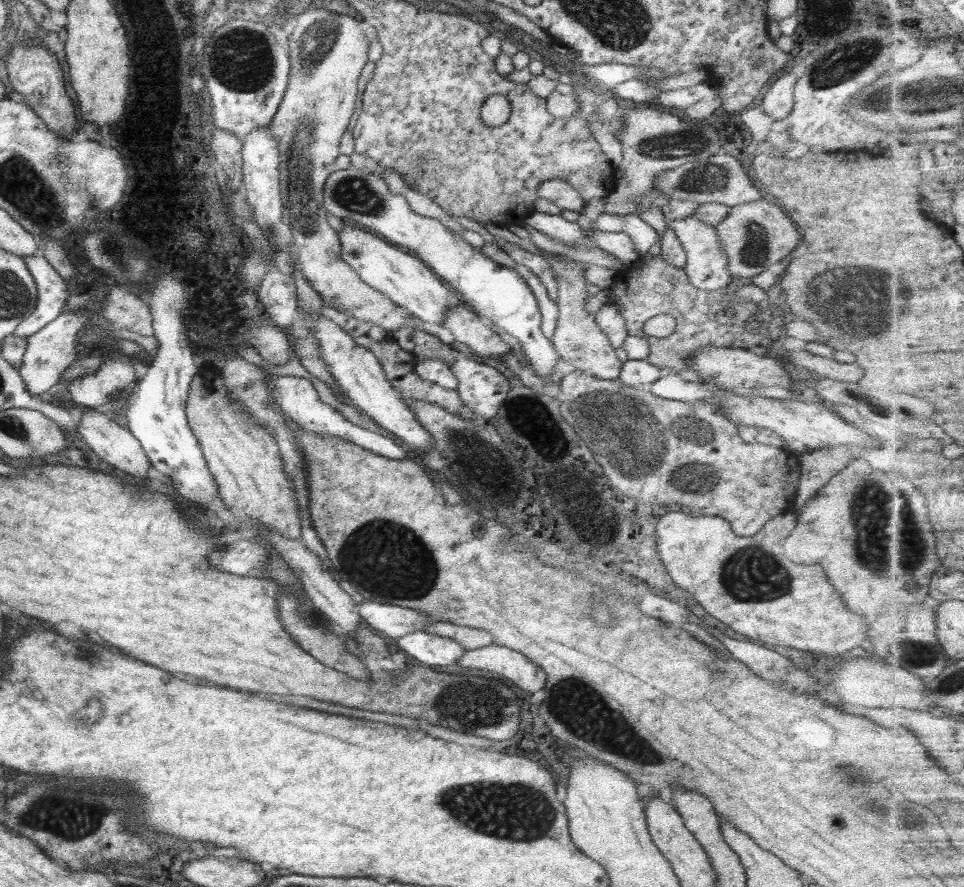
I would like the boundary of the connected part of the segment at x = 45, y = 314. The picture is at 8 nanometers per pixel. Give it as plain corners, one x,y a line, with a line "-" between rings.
41,254
26,257
25,263
35,280
38,302
31,316
21,322
14,333
27,338
65,309
69,293
68,283

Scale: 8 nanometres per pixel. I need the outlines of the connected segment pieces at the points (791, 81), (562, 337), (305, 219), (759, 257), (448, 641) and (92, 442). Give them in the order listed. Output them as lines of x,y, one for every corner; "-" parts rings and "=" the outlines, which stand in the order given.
792,72
769,84
762,99
762,111
769,114
774,122
785,119
794,106
794,89
798,78
=
554,253
543,257
551,264
559,286
557,300
559,317
554,334
550,338
554,350
559,354
560,360
572,364
577,370
588,371
595,377
614,381
618,378
623,363
616,357
615,348
610,344
609,338
596,324
595,315
589,315
585,307
587,294
585,272
590,265
561,258
=
308,7
296,15
296,26
287,38
289,58
291,63
290,82
288,90
282,98
282,102
274,115
272,123
272,137
279,143
279,181
280,192
284,209
282,219
284,224
290,227
293,236
293,247
296,263
300,267
306,280
310,281
324,302
328,302
332,308
336,308
344,314
351,314
358,320
371,322
381,326
387,332
398,330
410,325
409,314
403,307
395,305
385,294
368,286
354,272
354,269
342,260
340,256
341,244
339,233
334,231
326,217
326,210
322,206
323,188
329,174
332,174
334,161
340,156
339,146
342,135
346,133
350,124
350,117
356,108
356,96
358,96
358,79
361,72
369,62
369,41
364,30
364,22
349,15
336,15
328,9
=
767,198
731,207
728,216
715,226
720,247
728,257
729,275
745,280
759,275
768,265
785,261
802,240
796,228
792,219
=
426,631
411,632
396,640
404,654
410,654
412,658
428,667
455,666
457,660
465,653
465,648
457,640
=
84,408
82,414
81,420
77,422
77,431
82,440
94,451
93,454
98,460
103,460
106,464
134,478
152,476
151,462
141,447
140,441
126,427
120,426
116,420
93,409

